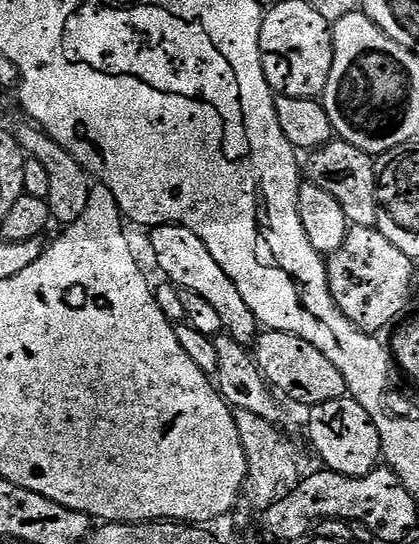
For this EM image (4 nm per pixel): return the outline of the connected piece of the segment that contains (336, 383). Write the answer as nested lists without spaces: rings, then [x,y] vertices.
[[[264,330],[255,337],[255,340],[256,365],[264,379],[277,393],[285,392],[290,399],[297,400],[305,406],[343,400],[349,395],[348,382],[343,377],[342,370],[318,346],[311,345],[292,332]]]

